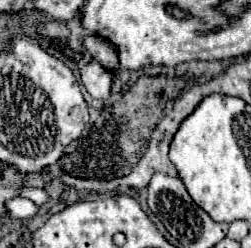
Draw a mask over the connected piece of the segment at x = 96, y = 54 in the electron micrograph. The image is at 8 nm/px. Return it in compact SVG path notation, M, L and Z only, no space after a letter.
M87 36L87 38L83 40L83 46L91 52L91 56L93 56L101 66L105 66L105 68L109 68L109 70L113 70L113 68L119 66L117 48L115 48L109 40L105 40L105 38L101 38L101 36Z

